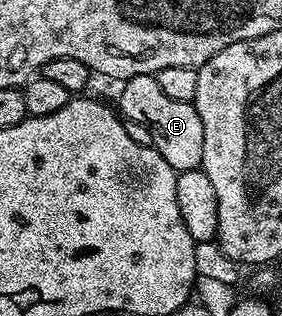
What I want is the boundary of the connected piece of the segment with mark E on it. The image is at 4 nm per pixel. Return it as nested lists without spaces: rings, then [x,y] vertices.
[[[144,73],[129,78],[120,86],[121,109],[124,120],[134,120],[147,127],[153,140],[153,148],[171,163],[178,173],[201,168],[203,159],[203,119],[199,119],[197,106],[191,101],[171,99],[160,89],[156,76]]]

